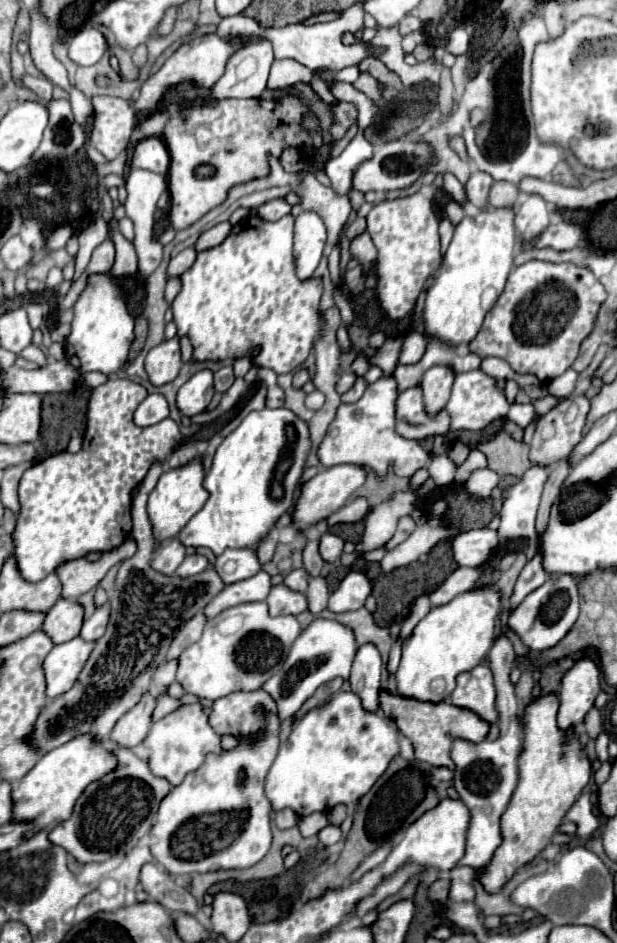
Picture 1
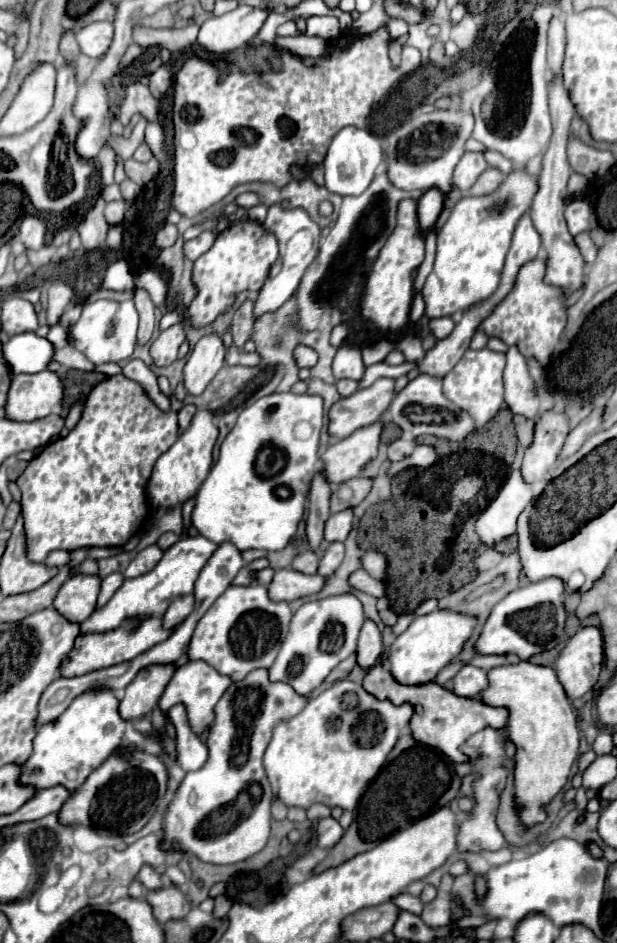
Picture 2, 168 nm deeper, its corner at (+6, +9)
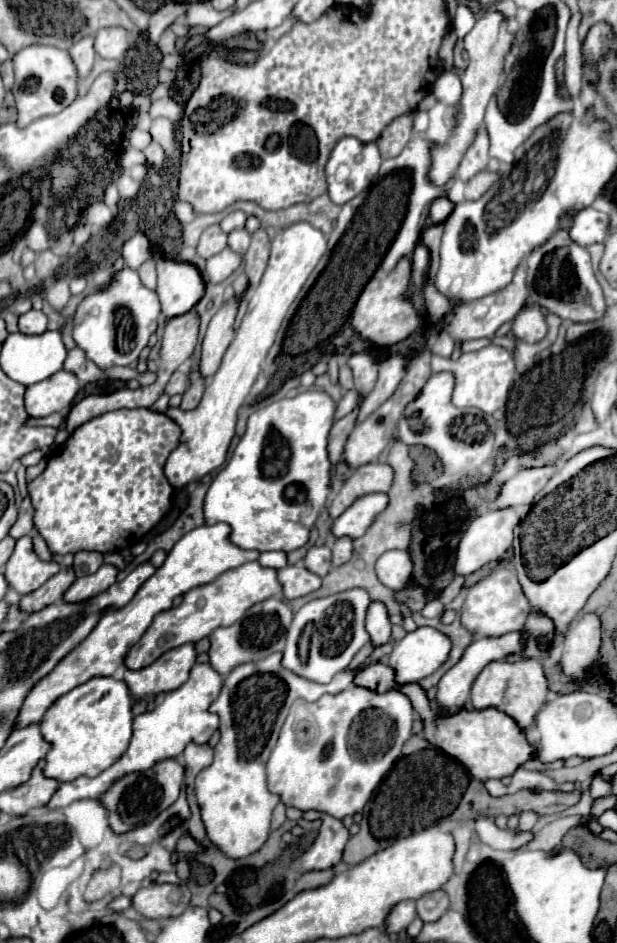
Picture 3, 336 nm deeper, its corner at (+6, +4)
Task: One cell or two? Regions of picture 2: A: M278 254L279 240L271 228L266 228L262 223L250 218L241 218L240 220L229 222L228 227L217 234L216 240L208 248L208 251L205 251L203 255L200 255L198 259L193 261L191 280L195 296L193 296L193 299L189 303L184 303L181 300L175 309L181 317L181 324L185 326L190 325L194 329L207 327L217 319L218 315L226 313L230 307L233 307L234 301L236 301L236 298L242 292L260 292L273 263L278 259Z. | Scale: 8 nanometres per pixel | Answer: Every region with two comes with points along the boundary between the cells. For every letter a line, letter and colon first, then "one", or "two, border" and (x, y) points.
A: one

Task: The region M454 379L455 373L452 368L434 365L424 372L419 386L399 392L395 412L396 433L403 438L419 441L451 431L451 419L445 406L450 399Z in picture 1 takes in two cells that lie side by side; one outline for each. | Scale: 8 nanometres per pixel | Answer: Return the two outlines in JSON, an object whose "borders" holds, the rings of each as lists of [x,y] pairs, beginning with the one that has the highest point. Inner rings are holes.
{"borders":[[[[434,365],[424,372],[420,380],[420,388],[429,414],[435,415],[445,409],[450,399],[454,379],[454,370],[445,365]]],[[[419,385],[399,392],[395,430],[403,438],[419,441],[451,431],[451,419],[446,409],[438,411],[435,415],[428,413]]]]}

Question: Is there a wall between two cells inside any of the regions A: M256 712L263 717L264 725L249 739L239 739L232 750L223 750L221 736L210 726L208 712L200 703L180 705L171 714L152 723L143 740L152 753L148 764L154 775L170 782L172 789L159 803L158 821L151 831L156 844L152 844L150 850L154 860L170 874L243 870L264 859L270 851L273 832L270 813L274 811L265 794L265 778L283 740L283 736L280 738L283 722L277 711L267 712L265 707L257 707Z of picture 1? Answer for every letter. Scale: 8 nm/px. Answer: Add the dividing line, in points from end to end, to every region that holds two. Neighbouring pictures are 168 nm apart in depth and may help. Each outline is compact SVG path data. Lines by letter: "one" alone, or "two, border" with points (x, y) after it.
A: two, border (222, 751), (212, 752), (197, 769), (188, 773), (179, 783), (172, 787)

